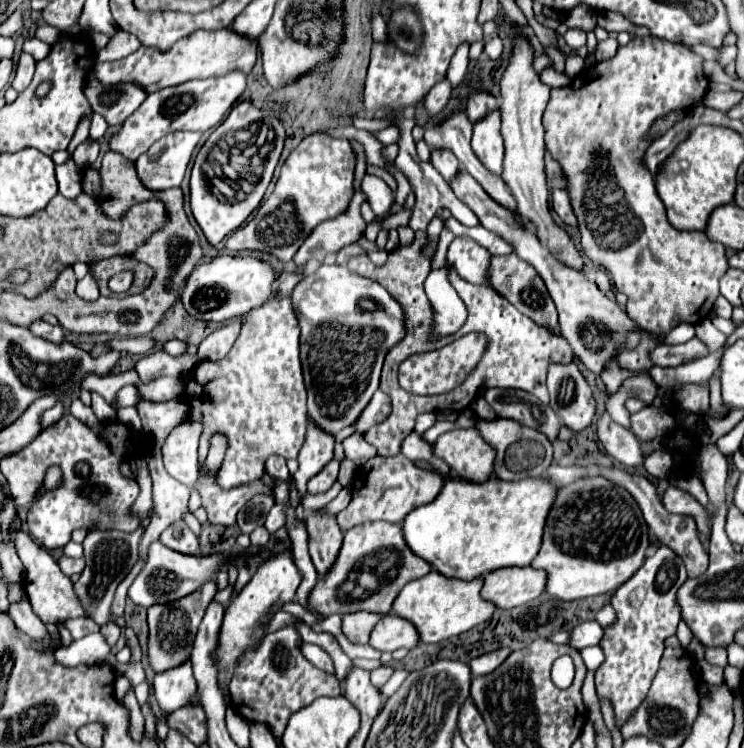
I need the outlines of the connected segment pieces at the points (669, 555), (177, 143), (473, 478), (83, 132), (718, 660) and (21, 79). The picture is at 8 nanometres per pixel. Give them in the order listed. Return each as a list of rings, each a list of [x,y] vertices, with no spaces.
[[[661,546],[655,554],[651,554],[643,566],[627,580],[613,596],[611,606],[617,612],[617,622],[605,630],[601,640],[601,648],[605,652],[605,662],[595,672],[595,686],[599,698],[609,698],[613,702],[617,726],[623,726],[625,720],[631,718],[631,712],[643,702],[655,672],[659,668],[659,660],[665,648],[665,638],[677,632],[677,624],[681,620],[675,592],[687,580],[685,562],[671,548]]]
[[[175,132],[155,142],[137,162],[137,176],[147,190],[177,188],[187,172],[201,132]]]
[[[467,428],[467,430],[451,430],[441,434],[435,442],[433,442],[433,454],[437,458],[441,458],[449,470],[467,480],[467,482],[487,482],[491,472],[493,472],[493,460],[495,460],[495,450],[475,432],[475,428]]]
[[[93,113],[87,116],[83,116],[81,119],[81,124],[79,124],[79,128],[77,128],[77,132],[75,132],[75,136],[69,142],[69,146],[67,146],[67,152],[69,152],[69,156],[73,154],[73,150],[89,136],[89,124],[91,124],[91,118]]]
[[[705,646],[705,660],[725,668],[727,666],[727,652],[723,648],[707,648]]]
[[[27,52],[21,54],[19,64],[17,64],[17,72],[15,72],[15,78],[13,78],[13,88],[17,92],[23,92],[29,86],[31,78],[33,78],[33,72],[35,72],[35,64],[37,62],[31,54],[27,54]]]

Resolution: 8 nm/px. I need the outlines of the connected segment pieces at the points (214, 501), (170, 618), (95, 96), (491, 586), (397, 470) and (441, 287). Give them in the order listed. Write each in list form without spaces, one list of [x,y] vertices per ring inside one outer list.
[[[209,454],[203,464],[199,464],[199,478],[195,482],[195,490],[199,492],[203,506],[207,508],[209,522],[231,526],[235,524],[237,512],[257,494],[273,496],[273,490],[265,486],[263,478],[257,478],[249,484],[239,484],[229,490],[221,488],[215,480],[223,462],[223,454]]]
[[[209,580],[207,584],[199,586],[195,592],[175,602],[153,604],[149,608],[149,658],[155,672],[175,668],[175,664],[183,664],[183,660],[191,656],[191,644],[195,640],[199,620],[203,618],[203,612],[207,604],[213,600],[215,592],[217,592],[217,582]]]
[[[93,72],[83,82],[83,92],[93,108],[93,112],[101,114],[107,124],[123,124],[127,116],[131,116],[139,104],[147,98],[143,88],[135,84],[115,84],[115,86],[101,86]]]
[[[501,568],[483,578],[481,596],[507,610],[535,600],[545,590],[547,574],[535,568]]]
[[[403,454],[389,458],[373,456],[367,464],[357,468],[353,480],[353,498],[349,506],[337,514],[337,522],[341,530],[371,520],[385,520],[391,524],[399,524],[411,510],[415,510],[415,506],[429,504],[441,492],[441,488],[443,488],[443,478],[439,474],[417,468]]]
[[[447,266],[431,270],[425,280],[425,294],[433,308],[433,332],[431,342],[441,340],[443,336],[455,334],[467,318],[467,308],[455,288],[447,284]]]

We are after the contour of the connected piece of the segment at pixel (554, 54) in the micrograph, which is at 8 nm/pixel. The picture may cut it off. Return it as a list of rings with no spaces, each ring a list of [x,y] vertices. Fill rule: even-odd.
[[[544,47],[544,53],[546,53],[553,61],[553,66],[557,71],[564,72],[565,57],[558,49],[553,47]]]

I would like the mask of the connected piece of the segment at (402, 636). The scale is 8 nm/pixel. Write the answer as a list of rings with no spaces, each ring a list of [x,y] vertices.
[[[395,614],[383,616],[369,634],[369,644],[379,652],[393,652],[397,648],[413,648],[419,644],[415,628]]]

